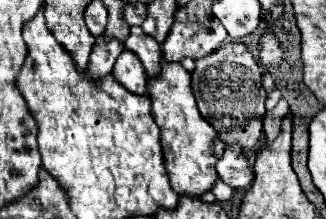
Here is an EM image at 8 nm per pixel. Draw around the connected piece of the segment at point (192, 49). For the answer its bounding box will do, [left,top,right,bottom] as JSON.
[163,16,227,62]

